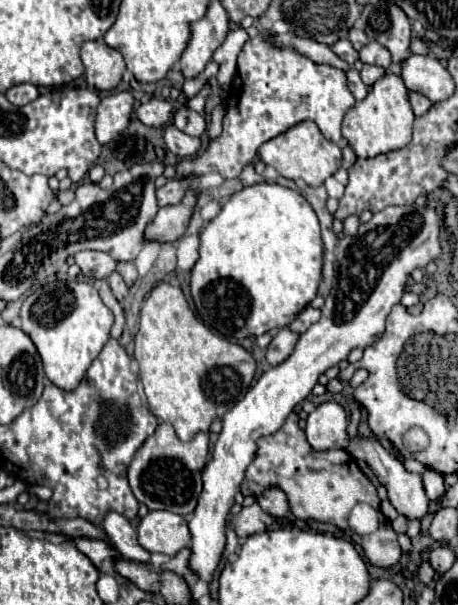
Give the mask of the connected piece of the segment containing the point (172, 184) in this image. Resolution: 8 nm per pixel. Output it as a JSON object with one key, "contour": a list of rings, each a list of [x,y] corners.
{"contour":[[[189,177],[183,181],[177,179],[169,179],[163,187],[157,189],[157,205],[165,207],[165,205],[175,205],[183,199],[187,189],[197,189],[199,187],[199,177]]]}

